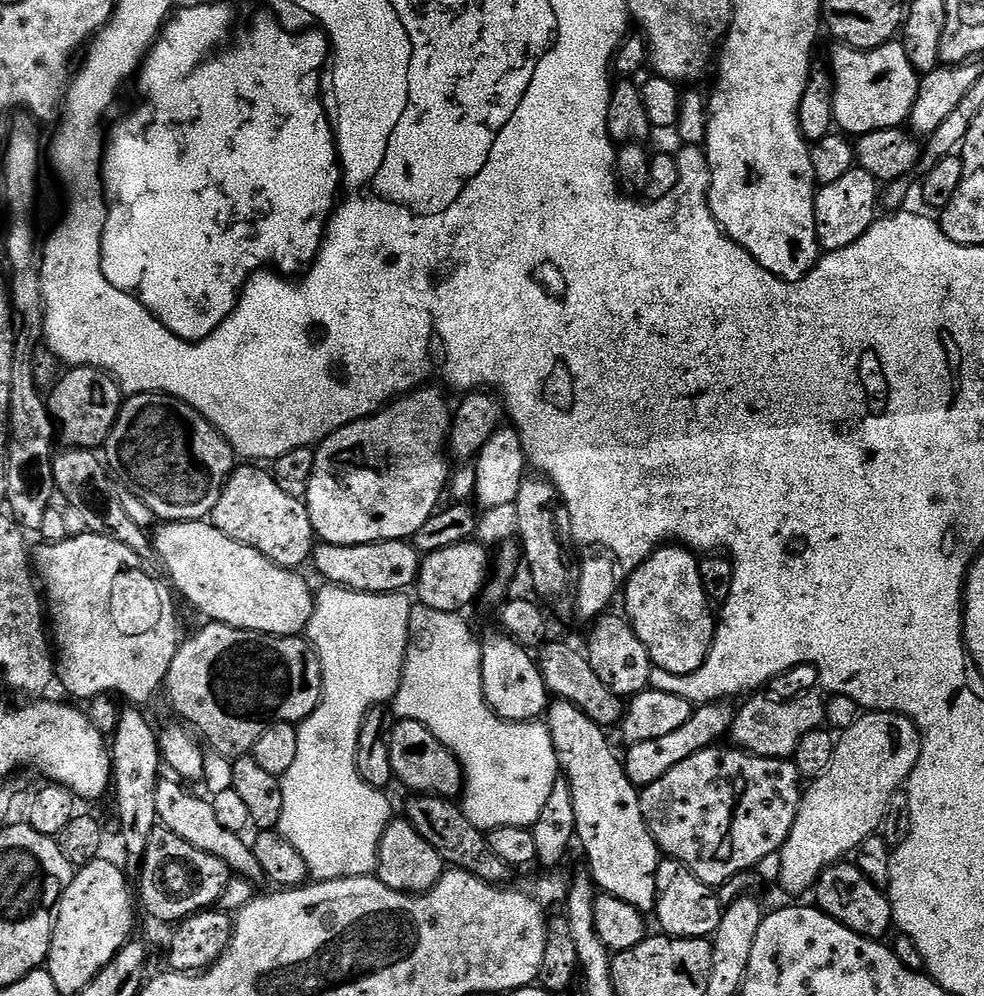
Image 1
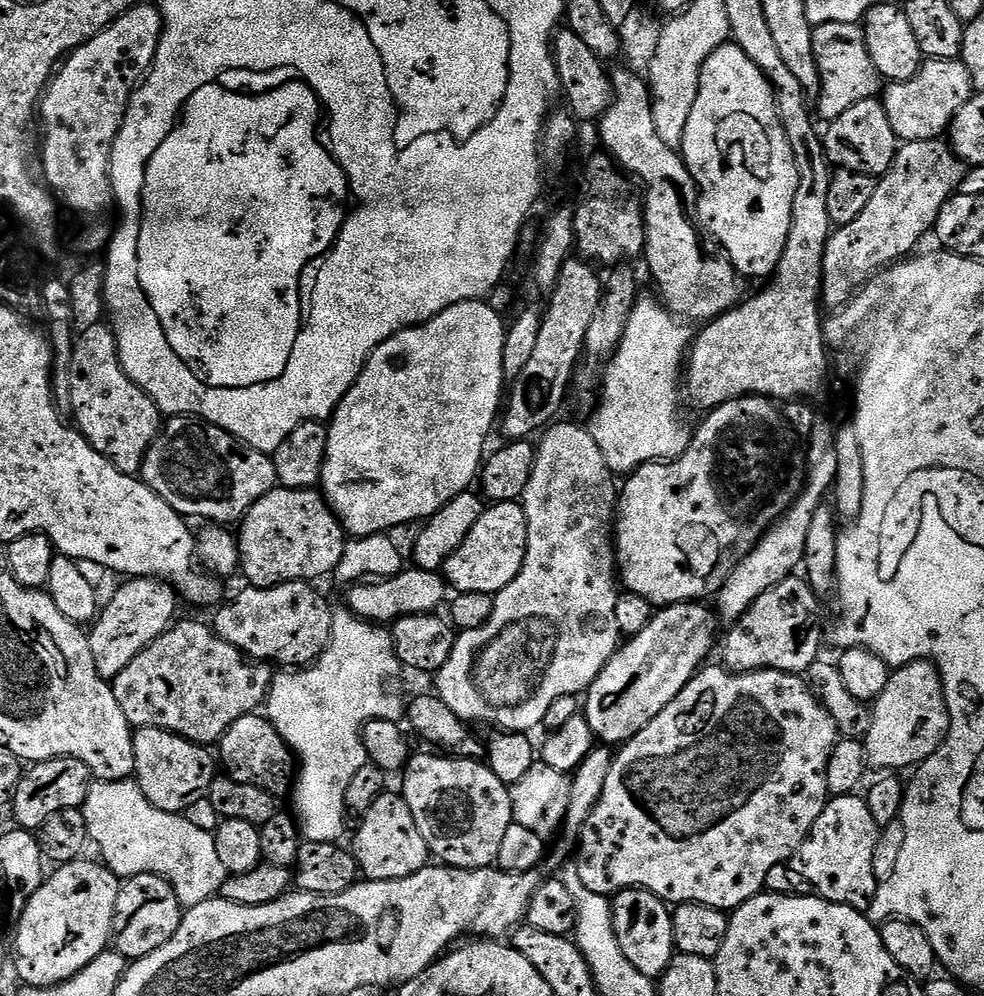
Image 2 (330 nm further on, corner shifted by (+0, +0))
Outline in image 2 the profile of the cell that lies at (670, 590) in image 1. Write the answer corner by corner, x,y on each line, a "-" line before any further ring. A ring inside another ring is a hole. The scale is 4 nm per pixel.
737,396
735,400
728,400
717,408
711,409
708,416
700,425
695,425
692,440
688,443
688,449
675,460
667,462
649,462
637,468
635,472
623,481
618,492
616,505
616,519
614,521
614,547
616,550
616,567
619,579
629,593
633,596
646,598
653,606
667,606
669,604
683,604
685,602
700,602
707,592
719,593
724,581
735,570
737,564
741,564
750,554
750,550
756,545
764,533
783,516
784,511
798,498
798,494
804,488
806,475
806,456
796,445
797,437
790,427
789,421
785,420
783,411
769,397

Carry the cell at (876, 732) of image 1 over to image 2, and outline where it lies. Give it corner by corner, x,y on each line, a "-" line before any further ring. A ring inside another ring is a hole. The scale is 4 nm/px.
911,660
895,669
886,682
886,690
871,705
872,721
868,735
862,743
868,753
868,763
873,769
915,769
930,754
938,750
948,736
948,707
940,672
931,660

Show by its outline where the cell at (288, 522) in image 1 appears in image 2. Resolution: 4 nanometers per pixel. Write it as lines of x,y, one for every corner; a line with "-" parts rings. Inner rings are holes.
277,486
244,515
239,525
239,571
249,585
269,588
287,580
316,582
327,572
335,573
343,556
346,533
336,513
319,491

